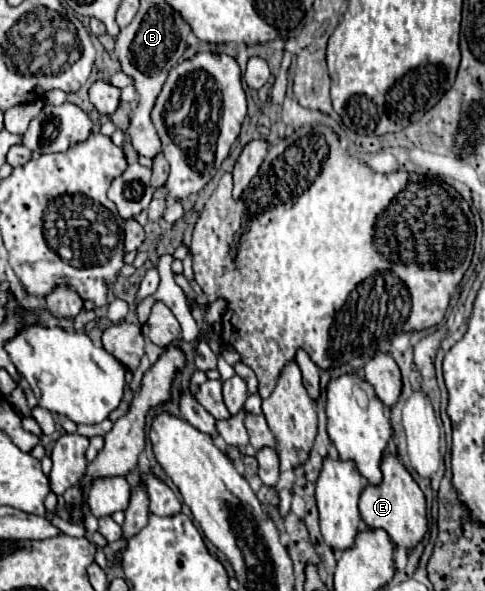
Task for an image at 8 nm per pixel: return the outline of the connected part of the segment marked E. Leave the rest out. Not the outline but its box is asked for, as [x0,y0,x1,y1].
[359,452,427,550]

